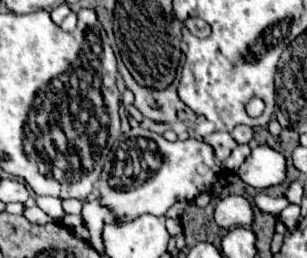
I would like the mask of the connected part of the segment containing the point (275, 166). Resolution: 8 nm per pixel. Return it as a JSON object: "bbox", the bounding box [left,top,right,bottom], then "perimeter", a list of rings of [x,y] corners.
{"bbox":[239,146,287,189],"perimeter":[[[258,146],[251,151],[245,163],[241,165],[239,177],[255,189],[281,185],[287,177],[285,157],[268,146]]]}

